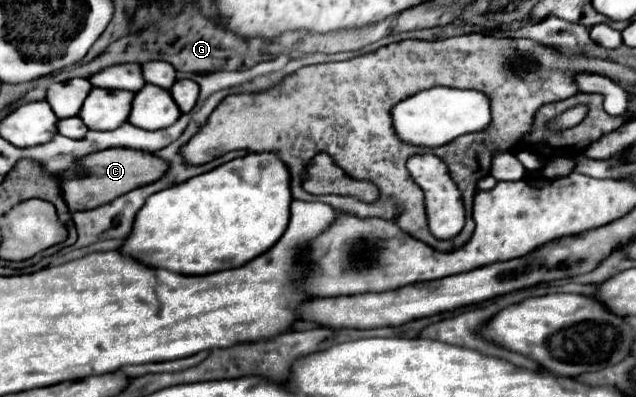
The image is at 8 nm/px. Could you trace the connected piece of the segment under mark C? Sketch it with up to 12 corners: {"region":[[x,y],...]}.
{"region":[[117,147],[83,157],[63,179],[71,211],[95,209],[155,183],[169,163]]}

